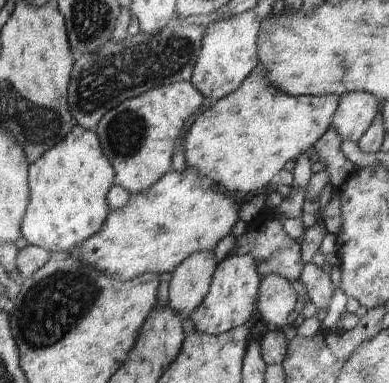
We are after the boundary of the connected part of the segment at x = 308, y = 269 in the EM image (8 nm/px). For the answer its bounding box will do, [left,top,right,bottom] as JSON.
[299,262,335,309]

